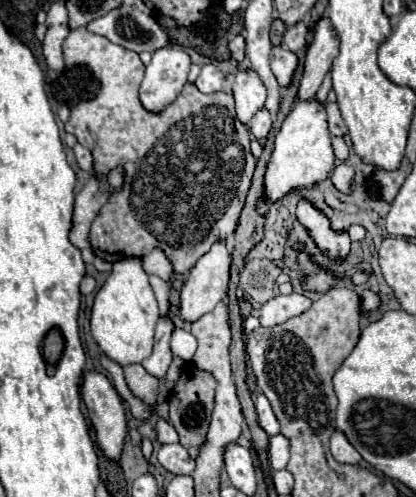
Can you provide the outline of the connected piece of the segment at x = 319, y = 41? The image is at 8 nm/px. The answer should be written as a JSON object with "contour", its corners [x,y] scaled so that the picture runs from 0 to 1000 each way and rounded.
{"contour":[[[772,36],[748,68],[748,89],[738,97],[733,145],[724,153],[714,201],[752,201],[776,157],[796,141],[800,117],[815,109],[815,85],[796,56],[791,36]]]}

